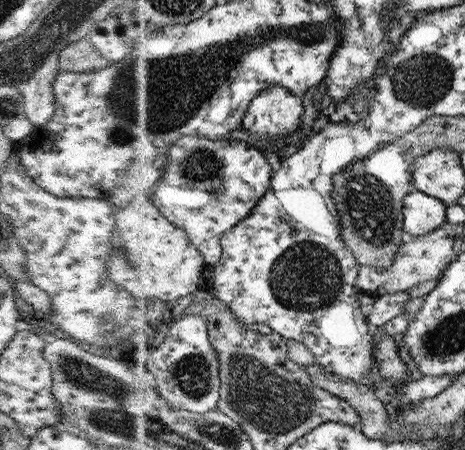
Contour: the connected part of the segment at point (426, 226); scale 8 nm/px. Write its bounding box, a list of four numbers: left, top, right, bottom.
[403,190,447,236]

